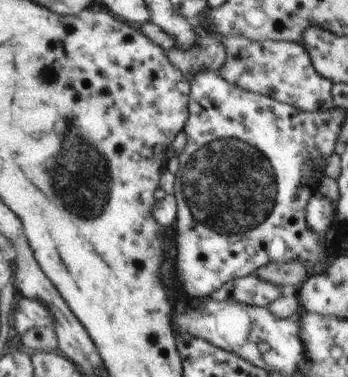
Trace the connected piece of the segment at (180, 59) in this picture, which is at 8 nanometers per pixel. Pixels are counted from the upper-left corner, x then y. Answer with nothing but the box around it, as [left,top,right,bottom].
[167,26,227,82]

